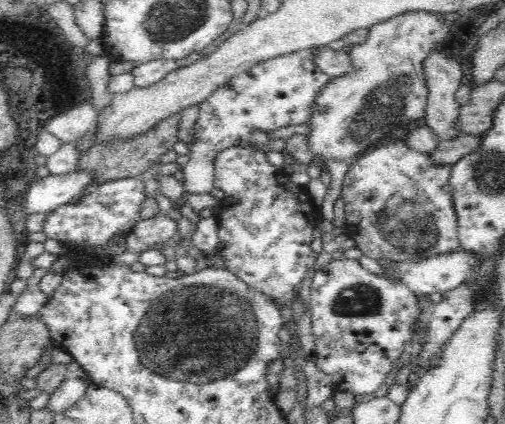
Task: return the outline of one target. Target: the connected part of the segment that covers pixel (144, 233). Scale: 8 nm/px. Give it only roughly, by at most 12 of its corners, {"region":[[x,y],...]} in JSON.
{"region":[[159,212],[125,235],[128,252],[171,241],[178,223]]}

